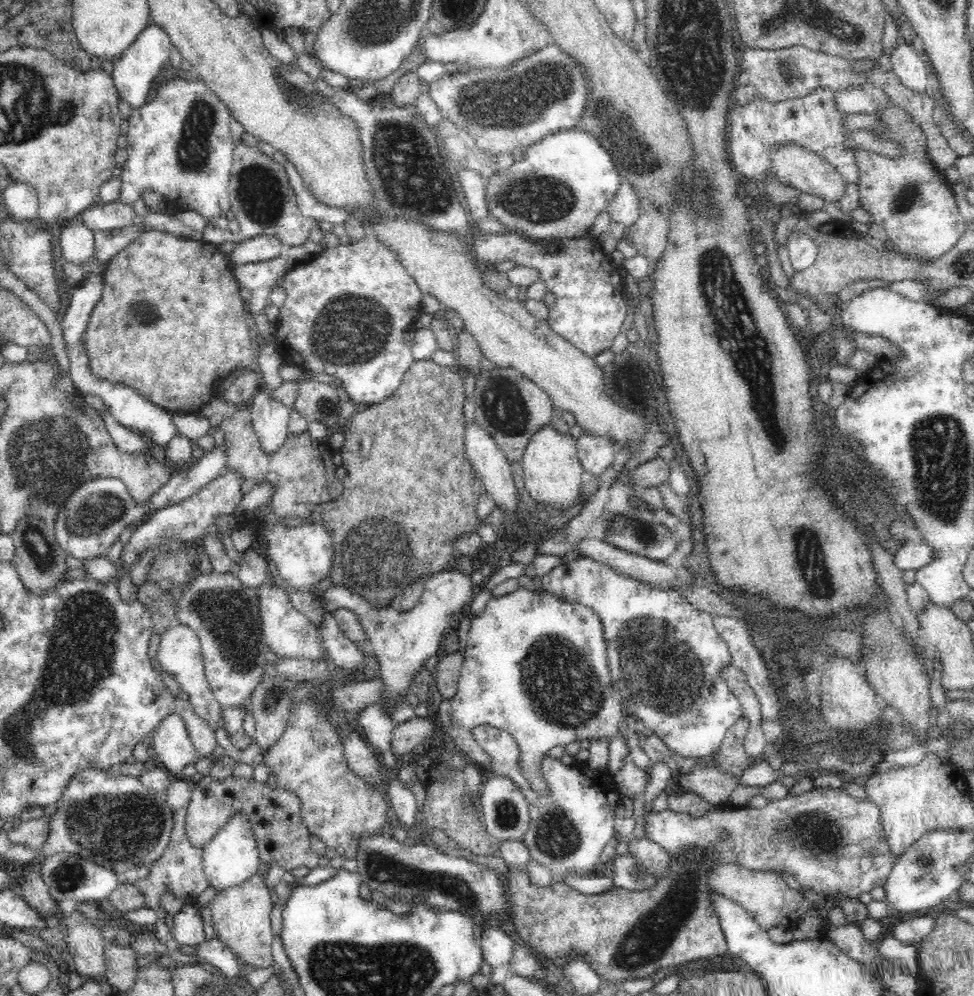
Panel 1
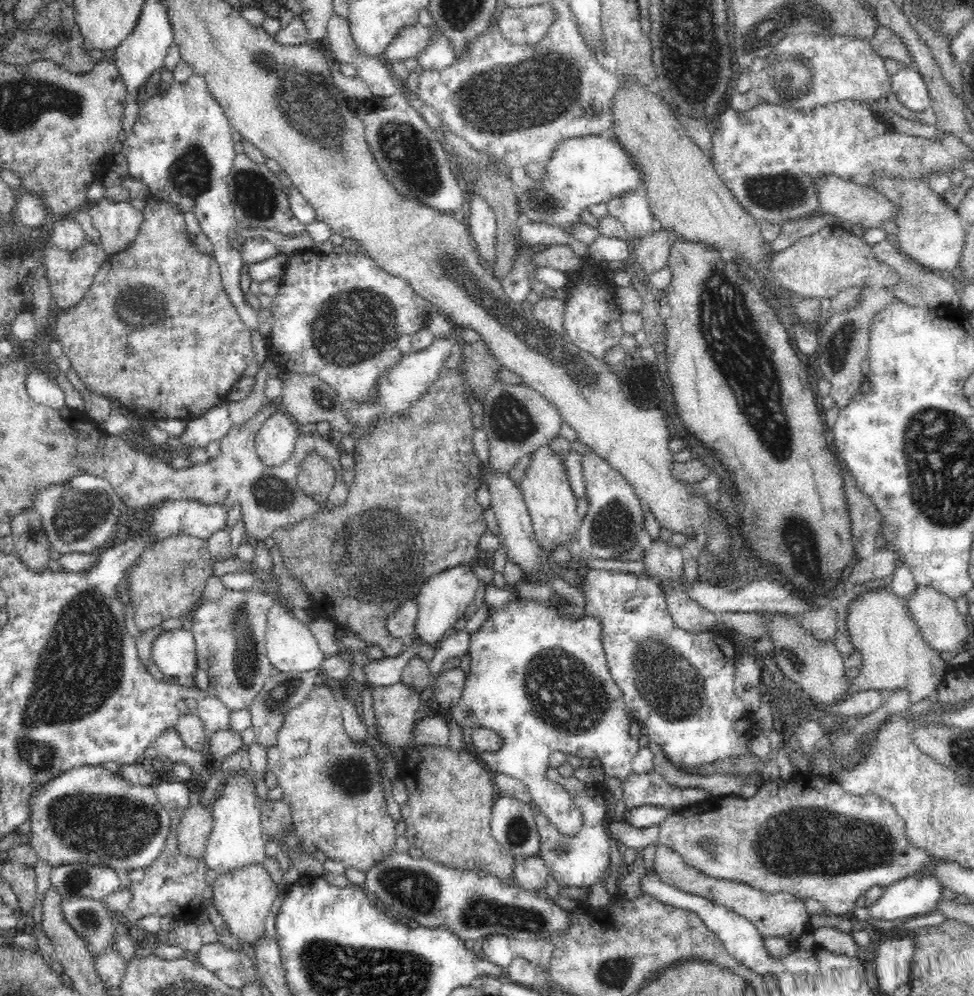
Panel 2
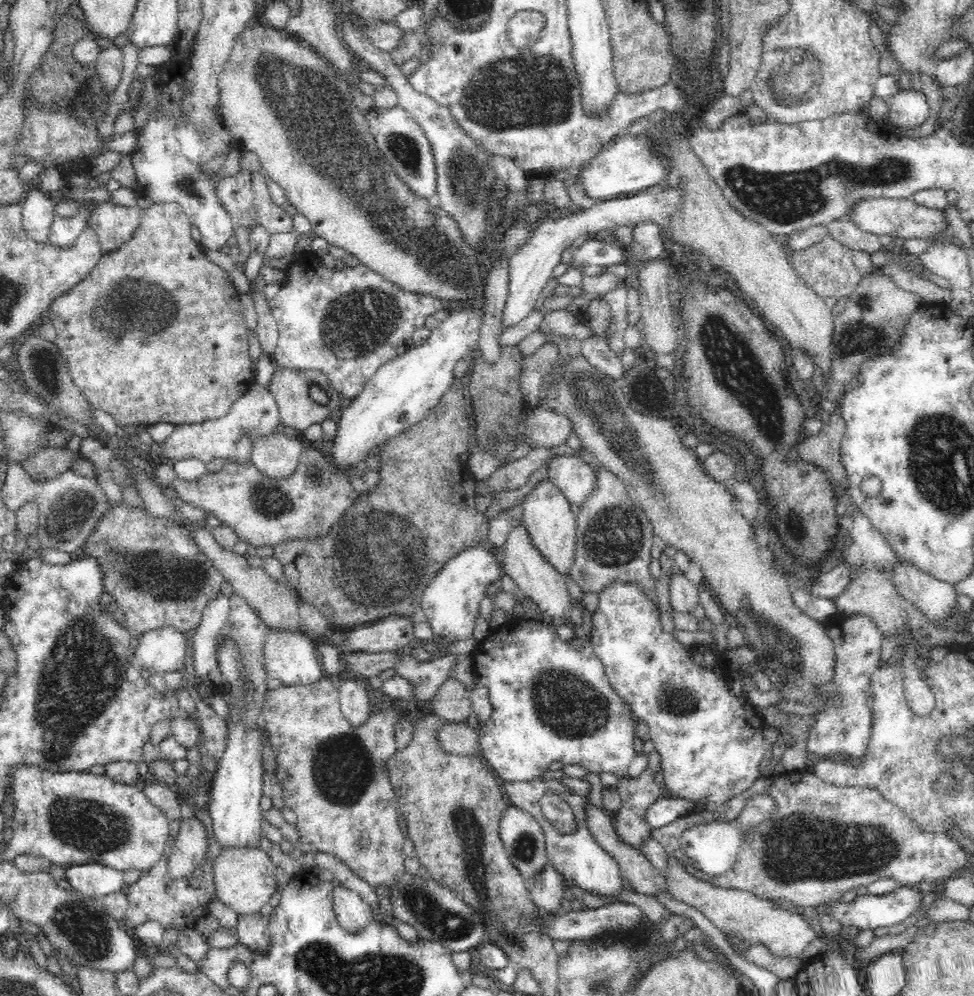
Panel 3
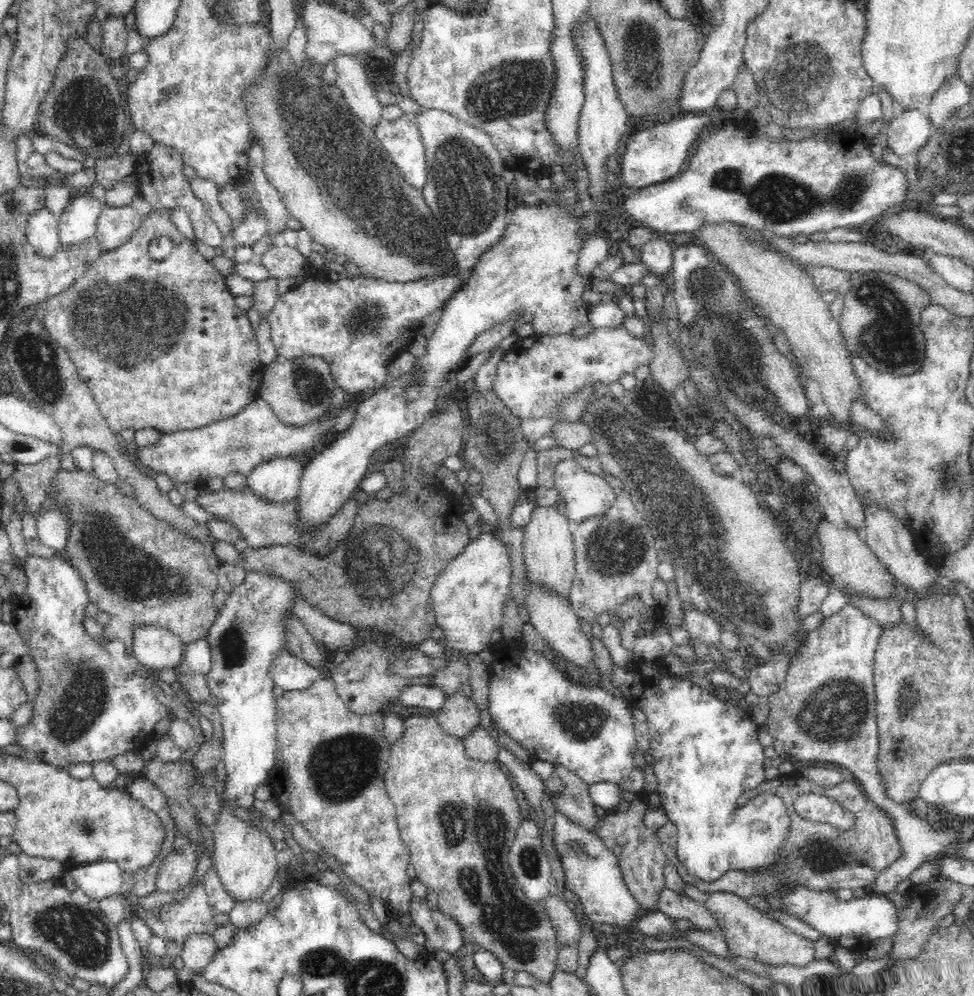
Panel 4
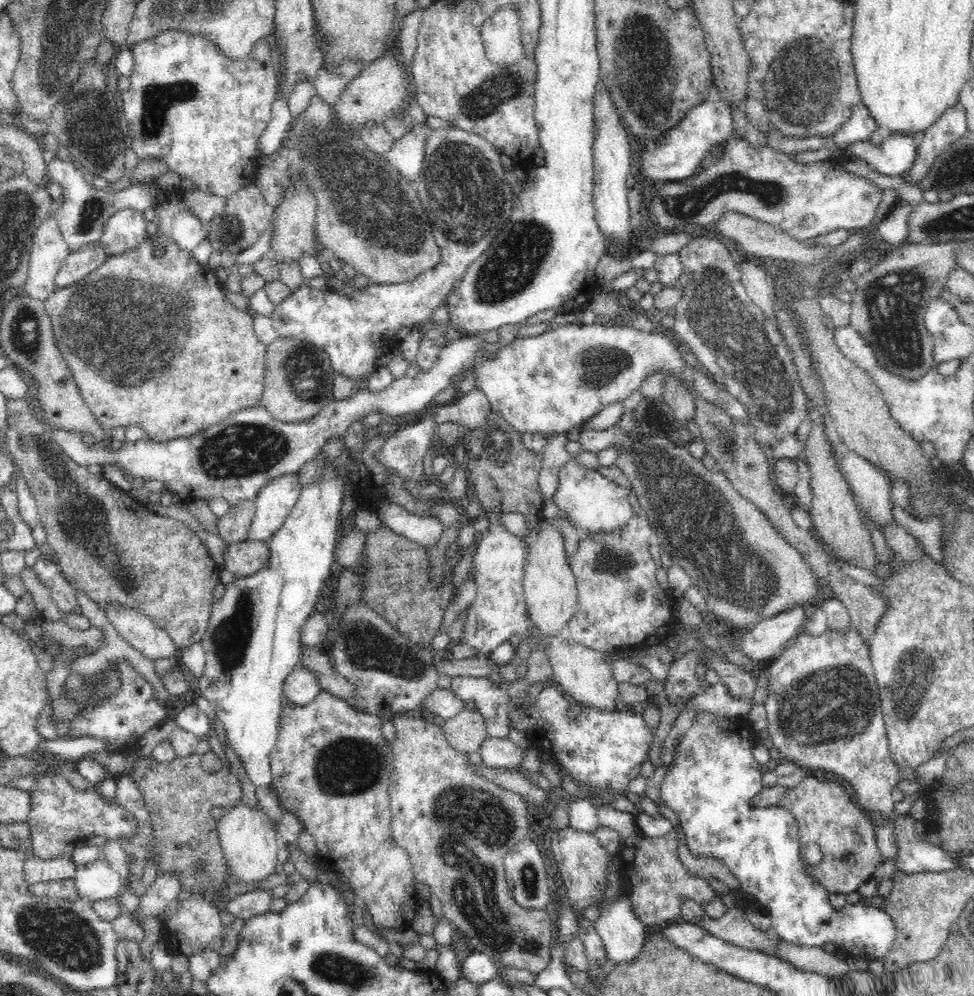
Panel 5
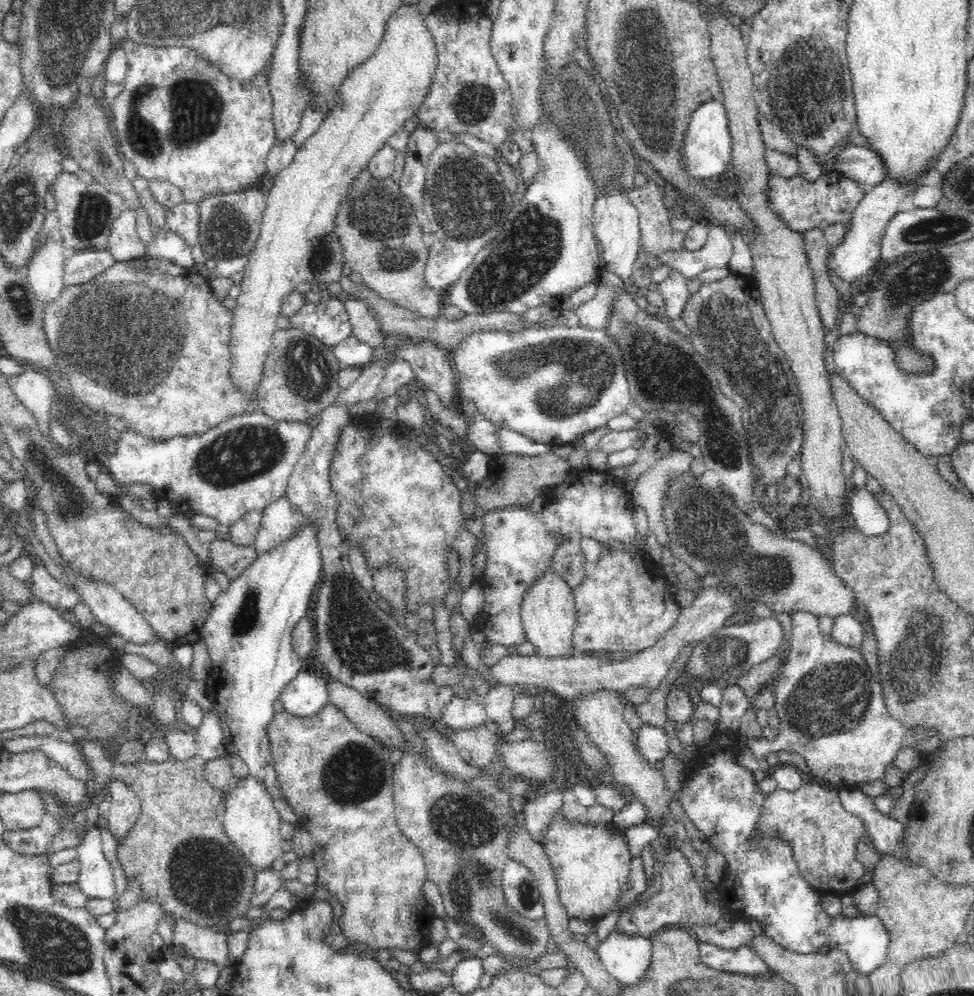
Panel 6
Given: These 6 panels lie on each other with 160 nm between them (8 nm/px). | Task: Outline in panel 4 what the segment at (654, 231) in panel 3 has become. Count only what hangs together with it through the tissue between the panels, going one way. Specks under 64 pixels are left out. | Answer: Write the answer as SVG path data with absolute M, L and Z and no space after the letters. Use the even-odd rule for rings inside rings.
M654 232L654 236L642 246L638 251L641 261L654 274L663 274L664 277L669 277L672 272L672 253L674 250L670 244L662 239L662 235Z

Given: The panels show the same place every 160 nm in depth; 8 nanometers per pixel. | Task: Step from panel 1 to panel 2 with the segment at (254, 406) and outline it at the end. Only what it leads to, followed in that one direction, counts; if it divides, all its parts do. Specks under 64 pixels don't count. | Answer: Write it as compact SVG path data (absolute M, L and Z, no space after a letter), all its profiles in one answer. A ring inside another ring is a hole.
M276 410L264 422L255 439L260 461L268 467L278 467L293 454L298 438L297 427L284 410Z

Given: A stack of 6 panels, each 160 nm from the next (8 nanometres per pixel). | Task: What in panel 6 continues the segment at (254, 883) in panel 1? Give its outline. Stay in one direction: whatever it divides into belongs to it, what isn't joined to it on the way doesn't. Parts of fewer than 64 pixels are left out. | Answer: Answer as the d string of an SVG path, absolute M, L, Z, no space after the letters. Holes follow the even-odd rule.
M252 775L239 779L228 794L225 806L221 824L224 827L225 836L228 836L234 848L240 852L240 856L244 857L249 866L257 872L272 867L272 862L283 853L281 846L284 838L280 835L280 824L283 820L269 794L261 788L260 781L256 781L256 777Z

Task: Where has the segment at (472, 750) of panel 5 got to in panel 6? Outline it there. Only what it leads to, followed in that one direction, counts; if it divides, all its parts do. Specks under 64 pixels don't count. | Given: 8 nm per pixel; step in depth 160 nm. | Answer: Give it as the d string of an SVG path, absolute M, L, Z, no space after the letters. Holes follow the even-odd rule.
M482 725L478 728L453 730L449 741L458 749L460 758L466 764L486 768L494 762L496 746L500 738Z

